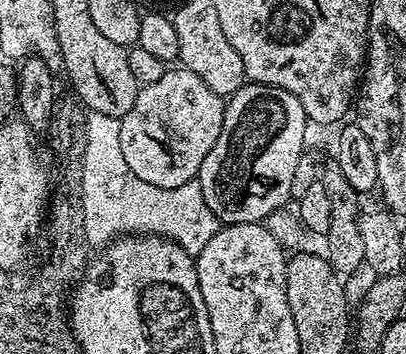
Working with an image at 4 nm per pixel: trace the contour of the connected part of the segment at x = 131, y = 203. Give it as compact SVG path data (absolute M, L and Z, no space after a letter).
M95 112L95 117L91 117L91 137L88 138L87 155L85 156L85 164L83 170L83 186L84 186L84 211L87 211L87 223L90 228L91 238L96 244L111 243L117 236L159 236L161 238L170 238L173 242L179 244L187 254L197 255L202 248L206 248L210 236L214 236L221 228L222 223L214 216L214 212L210 212L210 208L206 208L206 200L202 196L202 188L199 181L193 180L182 184L178 188L158 188L154 184L146 184L146 180L138 180L135 170L131 170L126 164L126 160L122 156L122 140L120 139L120 119L114 116L102 116L102 112Z

